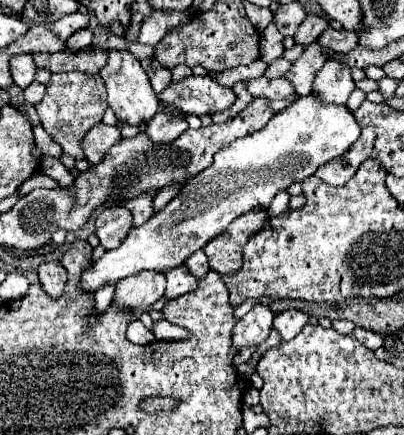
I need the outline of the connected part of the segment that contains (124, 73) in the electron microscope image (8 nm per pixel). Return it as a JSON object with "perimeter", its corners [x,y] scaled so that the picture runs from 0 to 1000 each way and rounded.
{"perimeter":[[[272,117],[272,136],[252,154],[248,168],[252,168],[252,182],[262,191],[267,241],[282,251],[292,283],[317,283],[317,287],[342,292],[347,283],[366,283],[391,260],[391,251],[396,251],[391,218],[371,200],[371,186],[361,177],[356,159],[347,154],[347,140],[327,122],[317,122],[317,117]]]}

